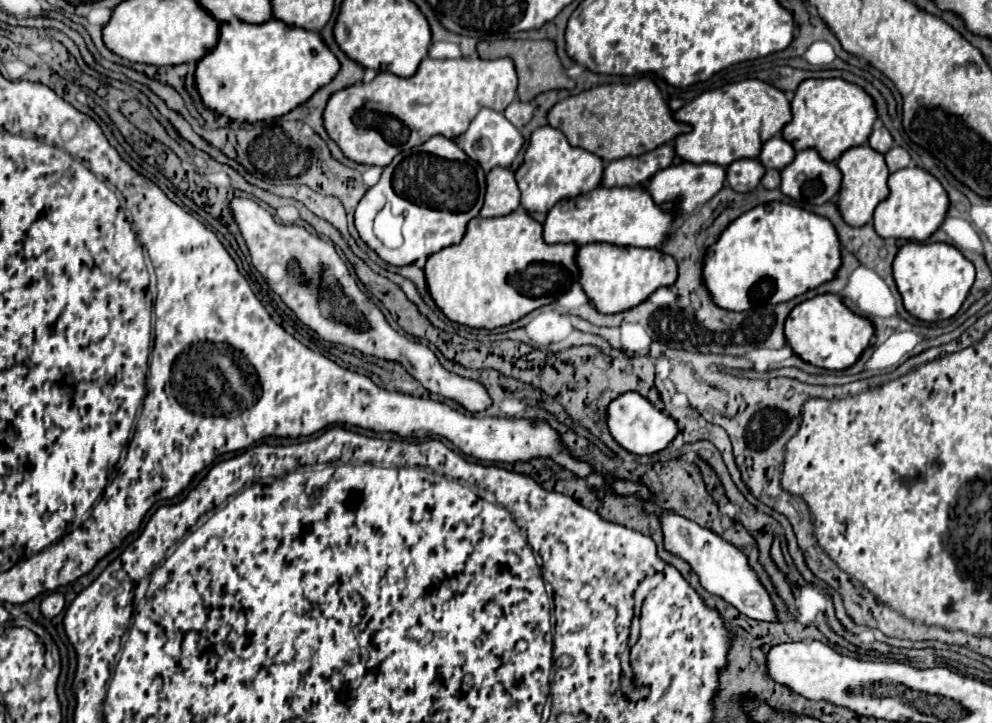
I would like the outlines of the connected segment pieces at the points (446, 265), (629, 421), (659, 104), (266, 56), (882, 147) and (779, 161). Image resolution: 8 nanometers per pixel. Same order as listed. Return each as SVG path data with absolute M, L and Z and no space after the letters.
M514 211L510 215L494 219L476 217L468 223L468 231L462 243L444 247L442 251L428 257L424 269L428 291L450 321L476 329L504 327L522 319L534 309L552 303L556 299L556 287L560 297L572 287L572 283L580 279L580 271L576 265L576 249L578 245L572 243L548 245L542 237L542 225L536 219L532 219L526 211Z
M624 393L610 403L610 407L608 407L608 427L610 427L612 437L624 449L628 449L630 453L636 453L636 455L658 453L658 451L666 449L670 445L670 441L680 433L678 423L670 415L656 409L640 393Z
M640 77L630 85L598 85L566 97L552 107L548 123L560 129L570 145L582 147L604 161L644 155L692 129L674 119L668 103L650 77Z
M276 19L258 25L244 21L230 21L222 23L218 45L198 63L196 87L206 107L230 117L232 121L254 123L290 113L294 107L308 101L308 97L312 97L316 89L328 85L328 81L332 81L332 77L336 77L338 71L340 61L326 47L320 33L312 33L306 29L292 29L292 25L284 25L282 21Z
M876 121L876 123L874 123L874 131L872 131L870 139L868 139L868 145L870 145L872 149L876 149L878 153L888 153L888 151L892 149L894 139L892 139L890 131L882 125L882 121Z
M776 135L764 143L758 159L766 169L784 169L788 163L794 161L794 157L796 157L794 147L784 137Z

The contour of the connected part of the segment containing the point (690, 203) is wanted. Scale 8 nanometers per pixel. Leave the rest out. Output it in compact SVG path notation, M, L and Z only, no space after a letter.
M682 163L682 165L672 165L672 167L656 173L648 183L648 191L656 203L680 201L680 213L692 213L700 203L706 203L708 199L712 199L722 189L724 179L726 179L726 171L720 165Z

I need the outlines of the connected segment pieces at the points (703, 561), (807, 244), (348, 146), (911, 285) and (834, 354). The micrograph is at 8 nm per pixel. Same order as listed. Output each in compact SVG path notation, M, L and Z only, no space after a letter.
M672 511L660 513L660 521L662 521L662 529L664 529L666 549L692 565L692 569L700 577L702 587L708 593L722 597L726 603L734 605L742 615L746 615L750 619L768 621L768 623L778 621L770 593L762 585L758 573L750 567L748 557L738 547L734 547L732 543L728 543L720 535L716 535L714 531L702 529L700 525L696 525L696 523L684 519Z
M766 203L738 217L704 257L704 283L722 309L748 311L754 305L790 301L836 277L842 245L834 225L790 203Z
M426 57L420 63L420 69L414 77L378 73L372 83L352 85L352 87L346 87L346 89L334 93L324 111L324 125L326 125L328 135L340 145L340 149L344 151L346 157L350 157L352 161L358 161L358 163L386 167L400 151L422 145L424 141L428 141L434 135L444 135L450 139L464 135L470 121L476 117L476 113L482 107L504 111L516 99L516 87L518 87L518 77L516 77L516 69L514 69L514 61L508 57L494 59L494 61L464 59L464 57L436 61L436 59Z
M906 243L894 259L894 279L904 299L904 307L920 321L944 321L958 313L972 283L974 265L948 243Z
M834 293L816 295L814 299L796 305L786 319L786 339L792 345L794 353L816 367L824 367L830 371L844 371L852 367L862 357L872 337L872 321L852 313L842 303L842 297Z

